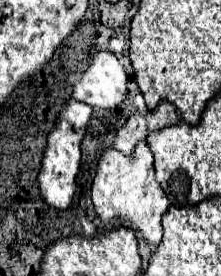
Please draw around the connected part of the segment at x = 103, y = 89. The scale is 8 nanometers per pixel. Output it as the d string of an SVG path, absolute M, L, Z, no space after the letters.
M109 51L99 53L73 89L73 99L93 109L117 109L127 99L127 73Z

